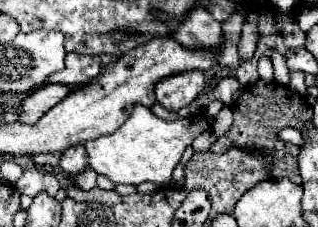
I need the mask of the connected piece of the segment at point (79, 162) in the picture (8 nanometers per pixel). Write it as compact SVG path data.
M73 145L73 147L69 147L69 149L61 155L59 167L61 167L65 173L73 173L73 175L83 173L83 171L87 169L85 145Z

